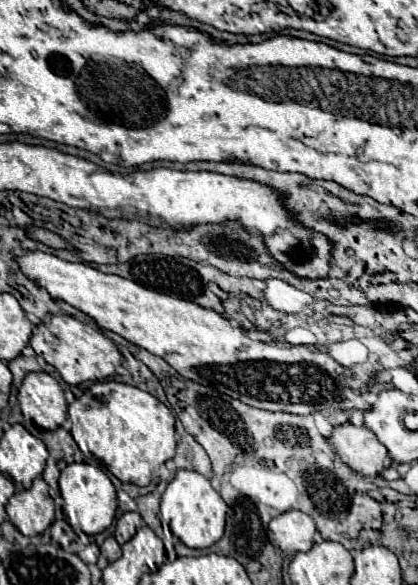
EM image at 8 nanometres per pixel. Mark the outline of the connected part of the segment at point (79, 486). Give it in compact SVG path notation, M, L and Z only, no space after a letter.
M71 463L61 471L59 489L64 501L64 514L74 530L82 530L92 536L101 533L113 523L117 511L117 495L111 479L103 469L89 463Z

